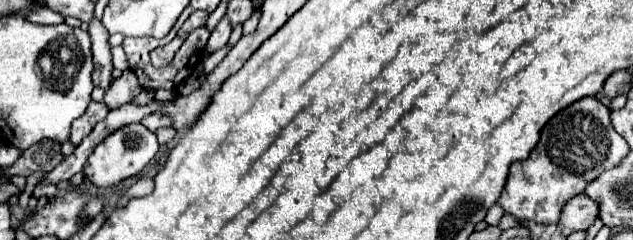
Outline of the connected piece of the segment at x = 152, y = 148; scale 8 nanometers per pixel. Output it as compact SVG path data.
M141 122L123 126L123 130L115 130L113 136L105 138L93 150L93 154L89 156L89 160L85 164L85 178L91 180L99 188L107 188L107 186L119 184L121 180L139 174L149 164L149 160L157 154L157 148L159 148L159 144L157 144L155 134L149 132Z

